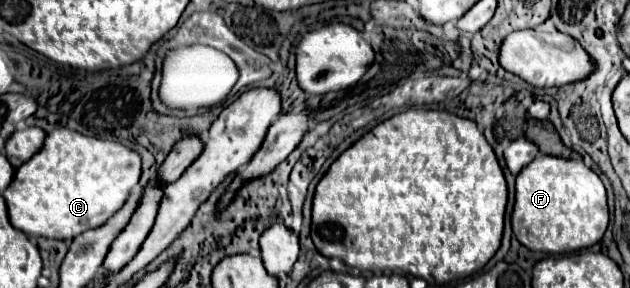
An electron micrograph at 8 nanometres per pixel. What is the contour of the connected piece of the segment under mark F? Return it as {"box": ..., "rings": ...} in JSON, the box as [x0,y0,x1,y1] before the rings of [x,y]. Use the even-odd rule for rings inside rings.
{"box":[512,155,610,253],"rings":[[[538,155],[516,177],[516,205],[512,213],[514,237],[544,253],[564,253],[598,243],[608,227],[610,213],[602,179],[582,161]]]}

